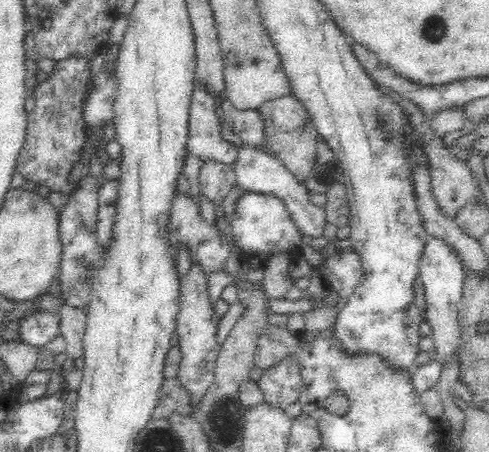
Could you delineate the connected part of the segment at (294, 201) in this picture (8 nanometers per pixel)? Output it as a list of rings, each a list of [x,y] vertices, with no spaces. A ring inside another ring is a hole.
[[[246,143],[242,145],[239,159],[234,167],[237,188],[244,190],[244,192],[253,191],[278,196],[281,200],[285,201],[291,217],[295,219],[295,225],[303,231],[308,240],[322,236],[322,226],[326,222],[325,211],[323,207],[318,207],[309,200],[308,194],[310,191],[306,187],[306,184],[299,181],[286,168],[286,165],[274,155],[249,147]]]

